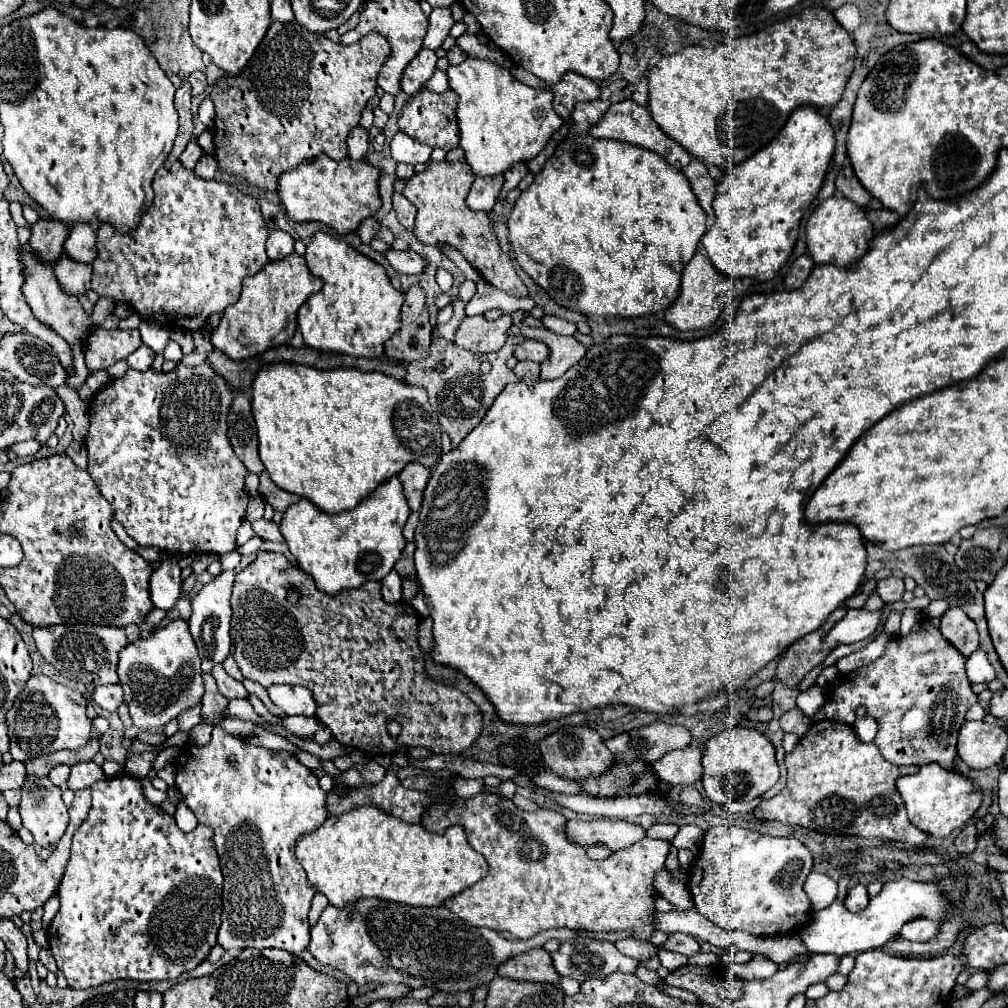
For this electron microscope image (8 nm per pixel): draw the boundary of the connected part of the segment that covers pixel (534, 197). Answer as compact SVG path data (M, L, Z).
M574 135L562 141L554 155L544 163L542 171L534 177L534 183L522 191L518 201L514 203L514 211L508 219L508 239L512 243L512 251L516 255L518 265L562 307L578 311L582 315L602 315L602 317L642 317L658 313L672 305L672 301L680 293L680 273L684 265L692 259L692 255L698 249L698 243L702 235L706 233L706 213L698 205L698 199L694 197L694 191L690 189L690 183L686 181L684 173L668 165L658 153L622 143L612 139L594 139L590 135Z

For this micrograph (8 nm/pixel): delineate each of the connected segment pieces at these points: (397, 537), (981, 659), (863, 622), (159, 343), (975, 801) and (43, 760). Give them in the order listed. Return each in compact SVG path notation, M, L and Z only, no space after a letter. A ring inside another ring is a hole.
M394 477L378 485L354 509L342 513L326 513L308 499L290 505L280 521L280 531L296 557L298 567L312 575L318 589L334 595L342 589L358 587L366 581L382 581L406 547L402 529L408 521L410 507L402 493L402 483Z
M982 649L974 651L966 659L966 673L972 683L990 683L996 677L994 667L990 665L990 661L988 661L986 653L982 653Z
M848 609L842 621L838 621L824 637L822 637L822 653L828 653L840 645L860 643L876 633L880 625L880 611L864 611L864 609Z
M142 321L138 327L142 335L142 343L148 345L154 353L162 353L168 345L168 329L164 325L156 325L152 321Z
M938 763L922 765L916 775L906 775L896 781L896 787L906 803L908 819L924 833L932 837L946 837L954 829L964 827L966 821L976 813L982 803L982 791L974 779L956 773L952 769L944 769Z
M38 757L38 759L32 759L26 763L26 771L28 775L36 775L36 777L46 777L52 769L52 763L48 757Z

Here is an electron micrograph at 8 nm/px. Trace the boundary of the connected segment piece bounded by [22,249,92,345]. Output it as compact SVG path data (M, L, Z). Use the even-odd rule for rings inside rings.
M22 249L22 269L26 269L26 281L22 285L26 303L30 305L32 313L46 323L48 327L52 327L66 343L84 343L88 333L92 331L92 321L88 317L88 313L82 309L80 301L76 297L70 297L68 293L62 293L62 289L58 289L58 281L54 281L54 271L50 265L42 263L34 251L30 249Z

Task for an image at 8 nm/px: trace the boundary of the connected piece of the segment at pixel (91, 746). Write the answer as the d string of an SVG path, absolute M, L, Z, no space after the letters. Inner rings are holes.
M90 739L84 747L72 751L72 753L76 755L78 761L90 761L90 759L94 759L94 755L98 753L98 739Z

